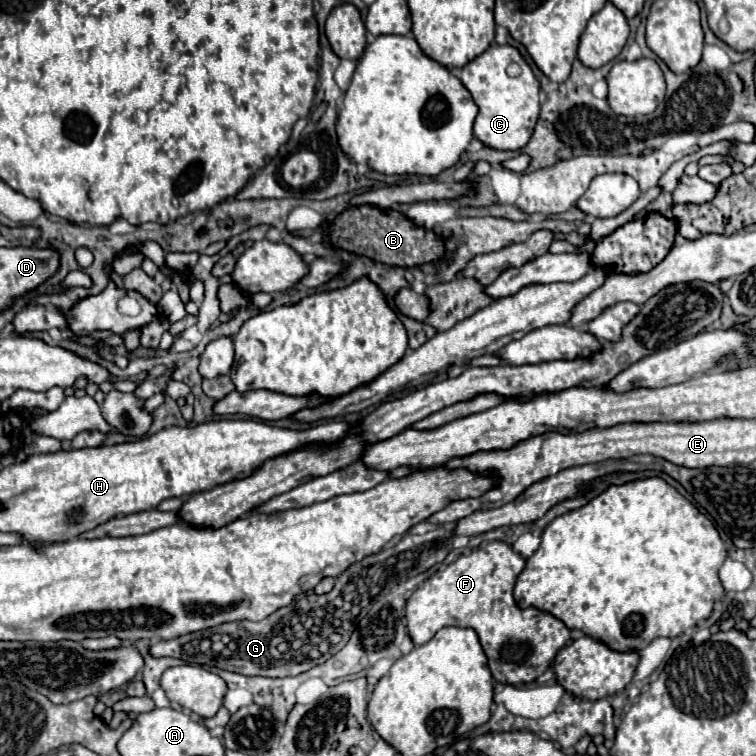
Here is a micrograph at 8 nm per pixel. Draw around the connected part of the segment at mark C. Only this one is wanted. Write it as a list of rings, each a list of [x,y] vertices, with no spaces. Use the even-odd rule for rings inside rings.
[[[490,45],[482,55],[462,67],[462,85],[472,93],[478,105],[478,117],[474,123],[474,135],[492,149],[520,151],[532,137],[534,125],[540,113],[540,83],[534,77],[530,65],[514,47]],[[518,63],[522,67],[520,77],[512,79],[506,75],[506,67]]]

